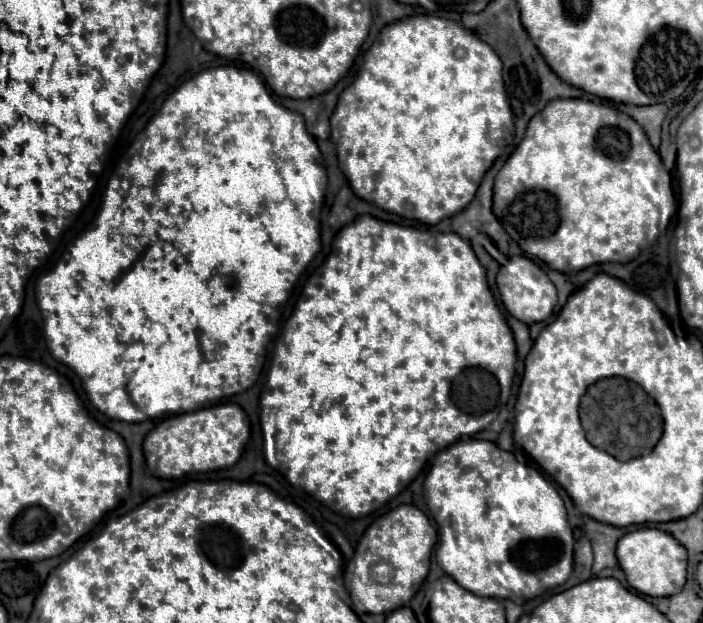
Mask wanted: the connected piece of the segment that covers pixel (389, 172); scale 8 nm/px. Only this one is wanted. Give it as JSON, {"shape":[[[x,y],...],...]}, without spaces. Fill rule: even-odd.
{"shape":[[[421,14],[398,20],[394,24],[388,24],[380,32],[378,40],[372,44],[372,50],[368,50],[364,54],[362,70],[338,98],[330,126],[330,137],[336,145],[340,170],[346,174],[356,196],[378,204],[386,212],[394,212],[394,214],[410,218],[410,220],[420,220],[424,224],[438,224],[442,218],[448,218],[456,212],[460,212],[462,208],[466,208],[468,202],[474,198],[486,170],[503,153],[502,146],[510,145],[511,141],[505,139],[515,137],[514,116],[504,80],[502,80],[502,62],[496,56],[496,52],[486,42],[482,42],[478,36],[474,36],[470,30],[466,30],[462,24],[458,24],[454,20],[444,20],[443,17],[432,14]],[[458,48],[464,50],[464,56],[460,56],[460,58],[456,56]]]}

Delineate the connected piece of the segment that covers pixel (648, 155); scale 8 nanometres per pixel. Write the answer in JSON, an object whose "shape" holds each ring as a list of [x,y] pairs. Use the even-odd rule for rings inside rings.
{"shape":[[[556,98],[552,100],[542,112],[538,112],[526,128],[526,136],[520,142],[520,146],[512,152],[512,156],[506,160],[502,170],[498,172],[494,180],[494,214],[502,222],[504,230],[508,236],[528,254],[536,256],[542,262],[546,262],[550,268],[572,274],[580,272],[592,264],[602,264],[602,262],[630,262],[640,254],[642,248],[646,248],[650,242],[654,242],[660,233],[666,230],[670,219],[678,208],[677,197],[672,185],[672,176],[664,167],[658,152],[652,148],[648,142],[648,136],[644,128],[632,120],[628,114],[622,114],[609,104],[584,100],[581,98]]]}

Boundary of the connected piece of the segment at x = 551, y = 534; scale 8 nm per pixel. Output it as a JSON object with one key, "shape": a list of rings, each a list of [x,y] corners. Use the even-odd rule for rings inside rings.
{"shape":[[[462,438],[458,442],[454,442],[452,446],[444,448],[442,452],[438,452],[434,456],[434,462],[432,462],[432,468],[426,476],[426,482],[424,482],[424,496],[426,496],[426,504],[428,504],[428,510],[438,526],[438,534],[440,534],[440,542],[438,542],[438,548],[436,548],[436,560],[440,564],[440,568],[452,576],[462,588],[478,594],[478,596],[488,596],[488,598],[510,598],[510,600],[532,600],[536,596],[540,596],[546,588],[554,588],[554,586],[560,586],[568,580],[570,572],[572,572],[572,554],[574,554],[574,536],[572,536],[572,530],[568,526],[568,516],[566,516],[566,508],[564,508],[564,502],[560,498],[560,494],[556,492],[556,488],[538,472],[538,469],[532,466],[524,466],[520,464],[512,452],[504,452],[500,450],[494,442],[476,439],[476,438]],[[484,462],[492,462],[488,470],[480,472],[482,464]]]}

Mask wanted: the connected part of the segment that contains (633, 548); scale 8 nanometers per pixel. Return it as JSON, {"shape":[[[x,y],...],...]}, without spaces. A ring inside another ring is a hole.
{"shape":[[[640,528],[624,534],[616,544],[616,558],[632,588],[646,596],[672,596],[686,582],[686,550],[670,534],[656,528]]]}

